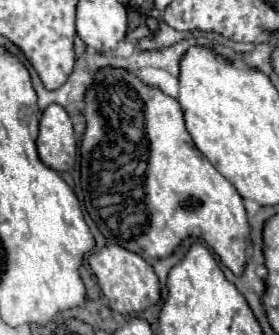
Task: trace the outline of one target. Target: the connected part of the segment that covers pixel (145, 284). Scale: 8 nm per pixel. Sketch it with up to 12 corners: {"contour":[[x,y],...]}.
{"contour":[[120,245],[92,253],[108,307],[128,317],[160,301],[152,265]]}

